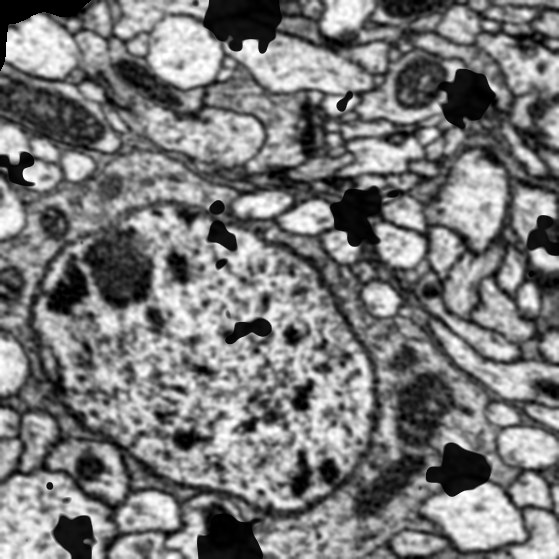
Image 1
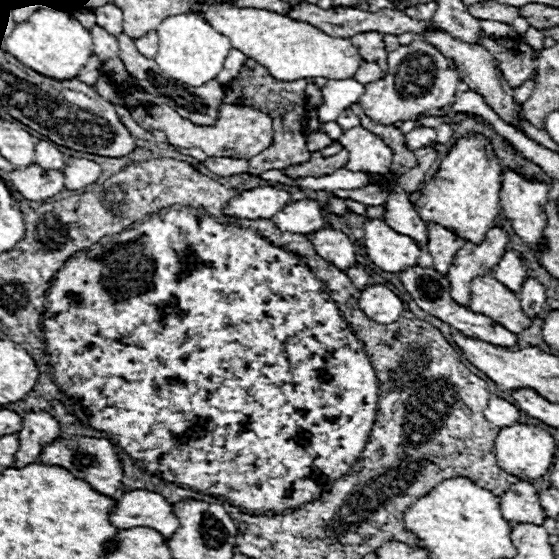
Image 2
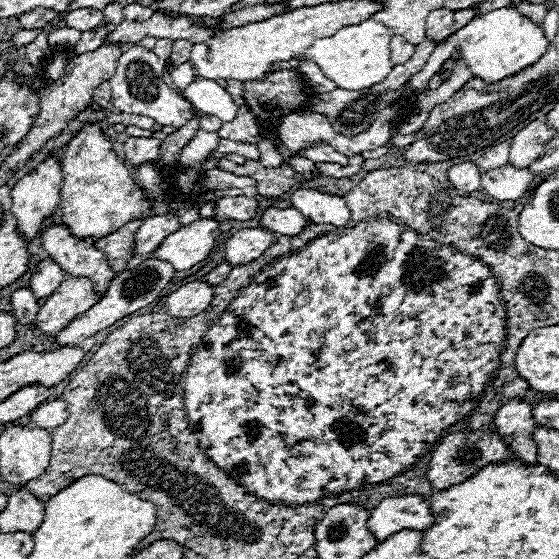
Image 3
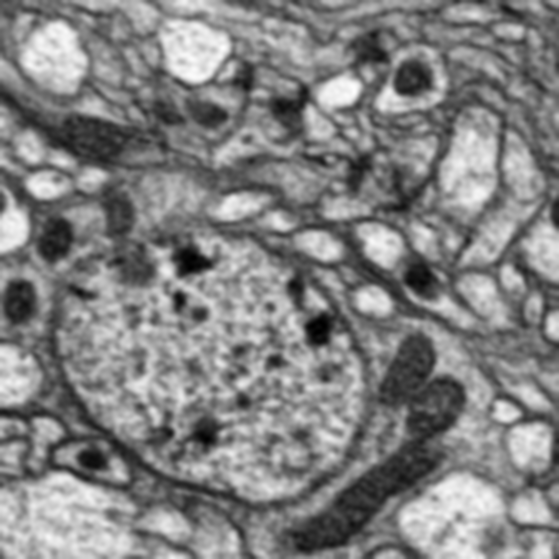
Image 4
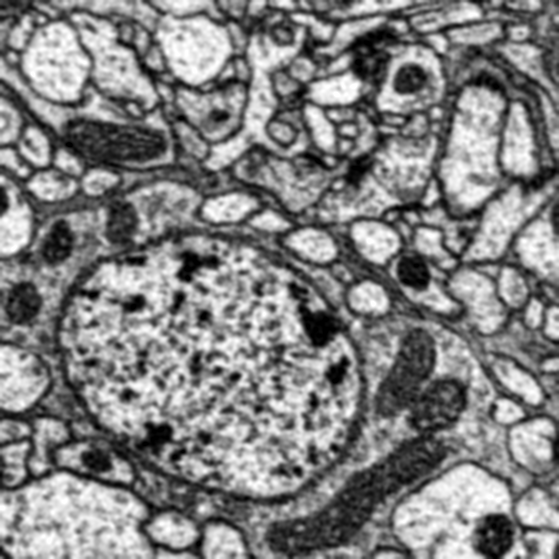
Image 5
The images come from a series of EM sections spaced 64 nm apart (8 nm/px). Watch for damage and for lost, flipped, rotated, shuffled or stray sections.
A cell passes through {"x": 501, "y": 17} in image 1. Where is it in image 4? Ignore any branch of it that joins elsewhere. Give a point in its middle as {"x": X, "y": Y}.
{"x": 469, "y": 13}

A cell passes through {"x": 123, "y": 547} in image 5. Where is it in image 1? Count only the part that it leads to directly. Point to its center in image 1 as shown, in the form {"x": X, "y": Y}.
{"x": 44, "y": 527}

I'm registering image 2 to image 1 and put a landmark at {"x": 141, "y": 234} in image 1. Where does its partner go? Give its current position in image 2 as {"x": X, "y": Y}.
{"x": 145, "y": 236}

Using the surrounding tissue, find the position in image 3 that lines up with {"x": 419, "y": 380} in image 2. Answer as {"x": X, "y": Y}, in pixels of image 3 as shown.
{"x": 138, "y": 376}

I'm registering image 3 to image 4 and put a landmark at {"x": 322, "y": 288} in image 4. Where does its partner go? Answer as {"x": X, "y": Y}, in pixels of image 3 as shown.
{"x": 246, "y": 287}

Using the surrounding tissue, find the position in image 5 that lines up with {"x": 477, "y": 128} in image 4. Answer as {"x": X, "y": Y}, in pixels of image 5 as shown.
{"x": 477, "y": 128}

